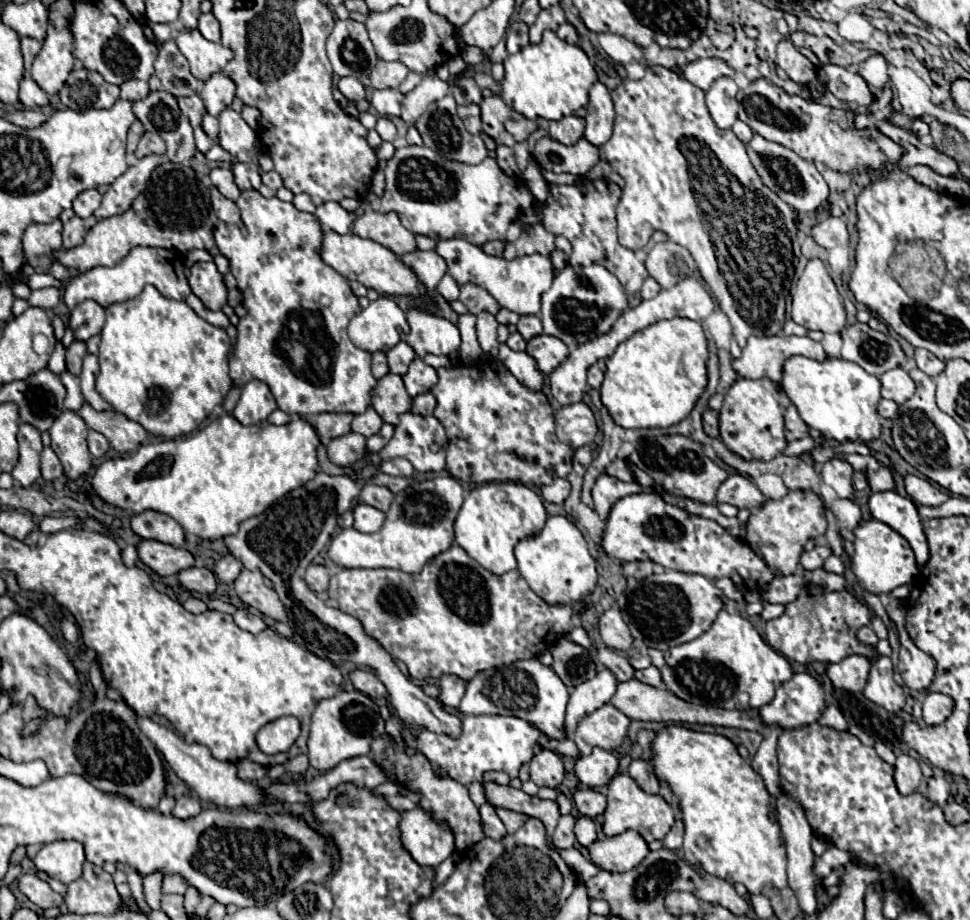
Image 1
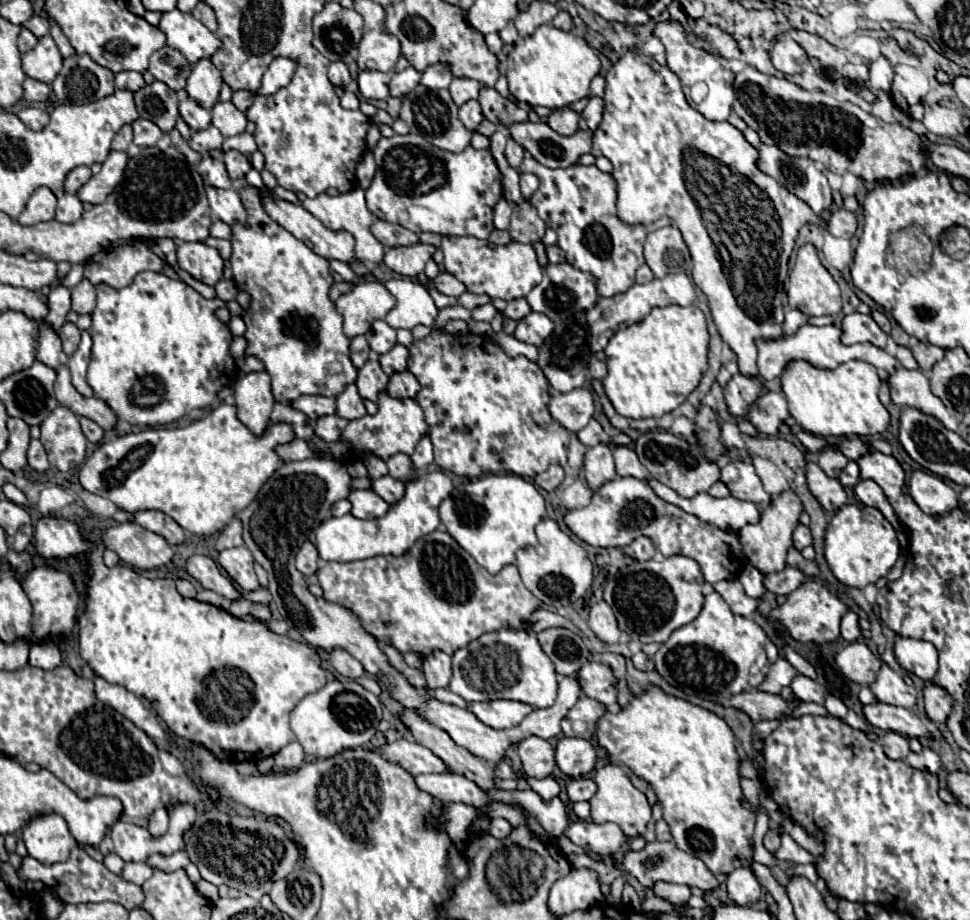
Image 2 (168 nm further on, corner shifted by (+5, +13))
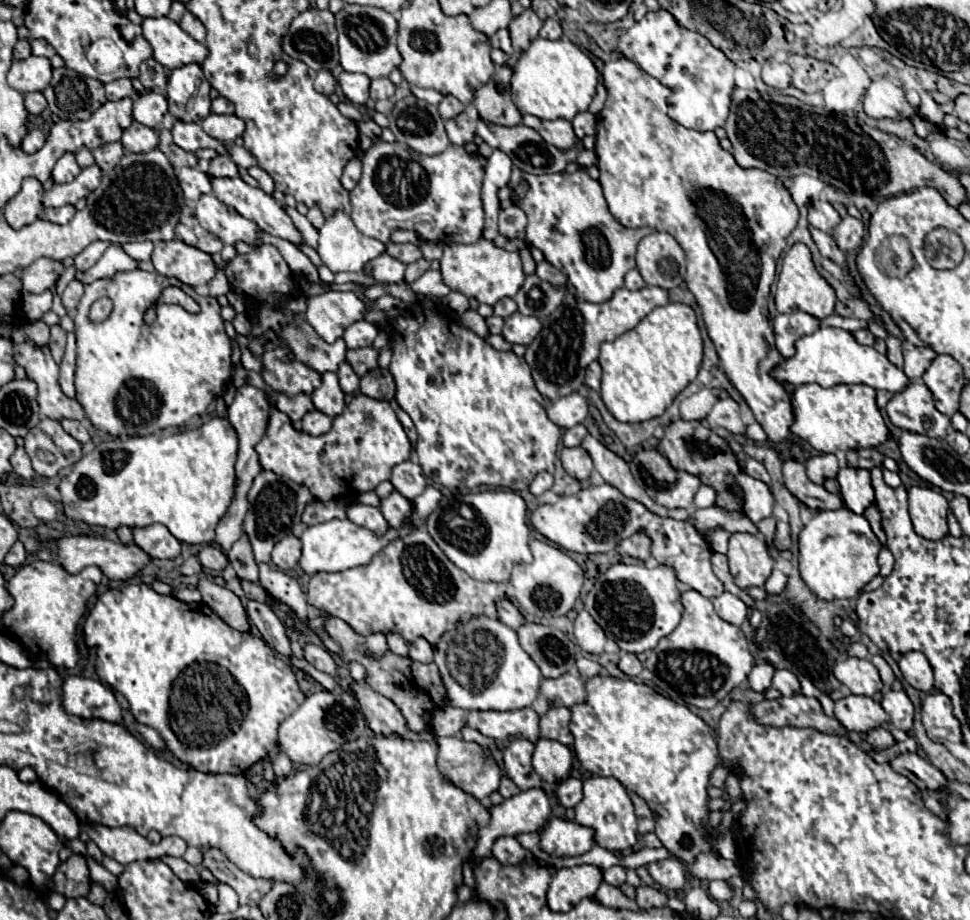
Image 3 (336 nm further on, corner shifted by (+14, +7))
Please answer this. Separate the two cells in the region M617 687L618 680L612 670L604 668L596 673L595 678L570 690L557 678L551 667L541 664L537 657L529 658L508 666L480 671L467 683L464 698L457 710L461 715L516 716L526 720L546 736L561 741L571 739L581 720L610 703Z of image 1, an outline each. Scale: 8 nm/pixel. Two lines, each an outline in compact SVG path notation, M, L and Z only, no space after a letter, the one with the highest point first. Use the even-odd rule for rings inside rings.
M536 657L480 671L467 683L464 698L457 710L461 715L516 716L546 736L561 741L572 738L565 726L569 698L570 689L557 678L551 667L544 666Z
M604 668L601 672L596 673L595 678L582 682L570 690L565 726L571 737L581 720L604 704L610 703L613 694L616 694L617 687L618 680L612 670Z

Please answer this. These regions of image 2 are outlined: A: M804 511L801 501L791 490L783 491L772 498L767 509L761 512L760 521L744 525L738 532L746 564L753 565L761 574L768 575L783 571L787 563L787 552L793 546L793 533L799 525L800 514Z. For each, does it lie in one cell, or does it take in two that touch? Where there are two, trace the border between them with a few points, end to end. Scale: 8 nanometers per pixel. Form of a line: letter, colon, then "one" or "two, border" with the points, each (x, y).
A: one

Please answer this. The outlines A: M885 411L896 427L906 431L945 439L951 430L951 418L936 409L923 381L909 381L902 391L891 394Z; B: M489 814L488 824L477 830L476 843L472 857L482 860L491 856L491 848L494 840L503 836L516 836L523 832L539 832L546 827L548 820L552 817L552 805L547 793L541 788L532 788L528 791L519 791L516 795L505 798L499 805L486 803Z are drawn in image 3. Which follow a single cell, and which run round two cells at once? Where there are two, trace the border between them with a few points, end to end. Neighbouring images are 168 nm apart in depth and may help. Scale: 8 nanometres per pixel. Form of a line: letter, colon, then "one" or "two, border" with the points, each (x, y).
A: one
B: one

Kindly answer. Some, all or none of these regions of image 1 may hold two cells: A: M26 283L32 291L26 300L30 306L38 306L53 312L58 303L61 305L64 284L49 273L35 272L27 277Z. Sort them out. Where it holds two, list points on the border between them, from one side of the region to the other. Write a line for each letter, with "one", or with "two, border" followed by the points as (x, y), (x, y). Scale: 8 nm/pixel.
A: two, border (31, 290), (45, 286), (55, 286), (61, 291)

